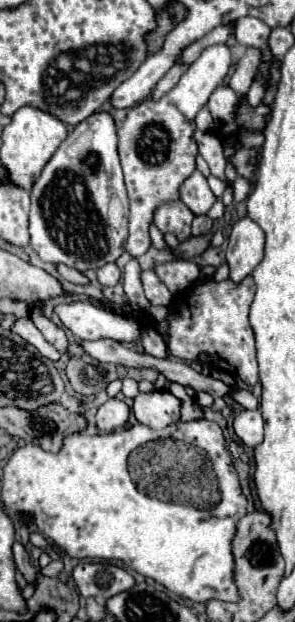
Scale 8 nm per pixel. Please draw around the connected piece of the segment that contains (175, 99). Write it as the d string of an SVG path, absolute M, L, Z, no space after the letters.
M213 44L187 68L177 86L173 86L159 100L143 100L129 108L119 134L119 156L125 176L127 196L131 204L129 238L125 250L137 258L151 246L149 224L153 222L153 208L163 202L179 198L179 186L195 170L197 144L191 138L195 132L195 114L207 104L211 92L225 78L231 66L231 48L227 44Z

